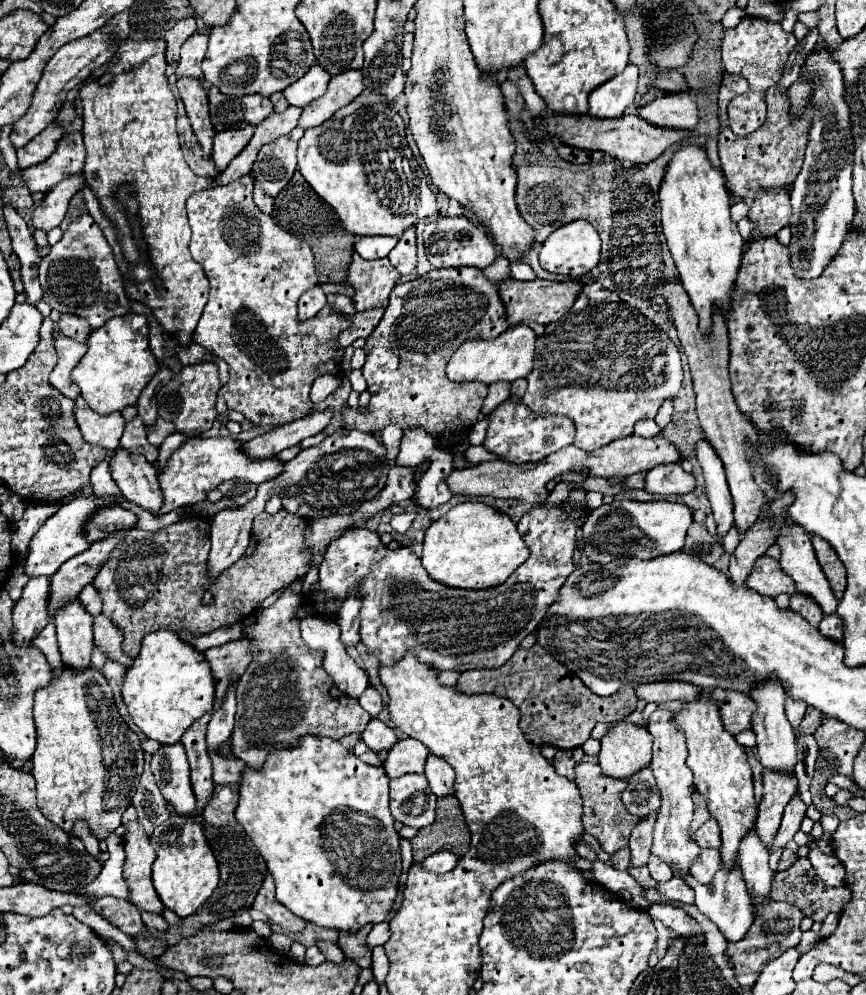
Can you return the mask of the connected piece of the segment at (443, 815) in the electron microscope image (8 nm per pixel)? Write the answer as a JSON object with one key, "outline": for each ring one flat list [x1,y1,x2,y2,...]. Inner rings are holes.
{"outline":[[453,794,437,798,437,818,429,828,421,828,415,838,411,838,413,862,449,850,455,856,465,856,469,850,469,828,463,820,461,806]]}

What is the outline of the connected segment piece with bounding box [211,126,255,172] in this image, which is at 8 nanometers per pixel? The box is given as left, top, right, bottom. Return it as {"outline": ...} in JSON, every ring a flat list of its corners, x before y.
{"outline":[[245,126,241,130,225,130,225,132,219,132,215,136,215,144,213,144,211,158,213,158,213,162,217,164,217,168,221,172,249,144,253,132,255,132,253,126]]}

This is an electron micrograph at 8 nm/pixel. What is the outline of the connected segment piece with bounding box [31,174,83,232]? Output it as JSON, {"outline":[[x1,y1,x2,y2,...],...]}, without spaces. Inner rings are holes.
{"outline":[[69,176,63,182,59,182,53,190,49,190,45,194,45,200,33,210,33,218,31,224,35,230,45,230,49,232,51,228,59,226,65,218,67,212,67,204,71,200,71,196,83,186,83,176]]}

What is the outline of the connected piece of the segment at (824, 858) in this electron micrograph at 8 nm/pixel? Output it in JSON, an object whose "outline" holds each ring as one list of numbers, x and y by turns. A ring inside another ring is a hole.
{"outline":[[809,846,811,852,809,852,809,860,817,872,817,876,823,880,825,886,831,886,835,888,845,884,845,880,837,880,835,878,845,878,845,866,835,858,835,854,821,854,815,846]]}

